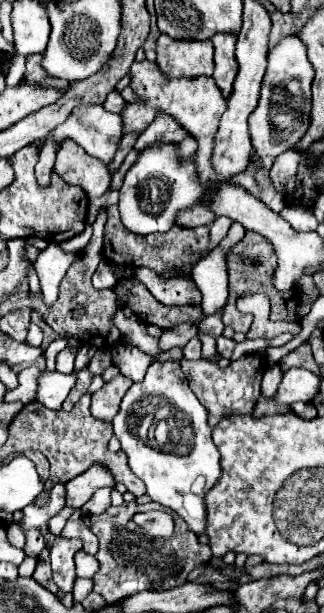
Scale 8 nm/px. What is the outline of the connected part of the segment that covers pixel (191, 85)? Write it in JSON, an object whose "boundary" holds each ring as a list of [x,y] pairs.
{"boundary":[[[144,60],[144,62],[132,64],[129,86],[136,93],[138,100],[128,103],[120,114],[122,116],[122,134],[130,134],[130,132],[142,134],[156,118],[156,108],[158,108],[158,114],[164,112],[164,114],[172,116],[190,136],[196,138],[196,142],[198,142],[196,176],[198,176],[200,184],[210,180],[212,178],[212,164],[210,164],[212,140],[214,140],[220,116],[224,114],[224,108],[226,108],[226,100],[224,100],[220,88],[216,88],[214,80],[208,76],[170,80],[160,72],[156,62]]]}

